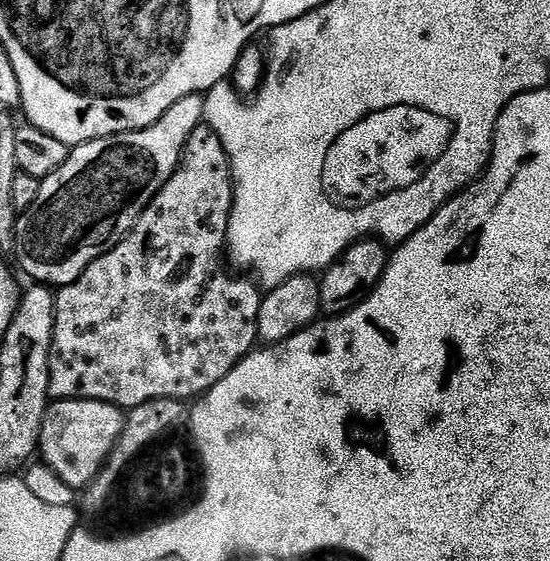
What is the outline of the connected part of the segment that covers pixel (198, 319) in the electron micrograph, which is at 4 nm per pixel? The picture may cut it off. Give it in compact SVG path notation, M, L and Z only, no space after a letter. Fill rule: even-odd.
M208 125L199 126L195 133L191 133L191 137L187 137L185 152L181 154L177 170L165 182L163 189L159 189L159 193L146 205L128 235L107 253L103 253L103 257L91 261L91 265L87 265L85 272L76 281L64 284L56 292L53 344L49 354L49 394L54 400L90 399L110 403L122 409L132 409L156 399L193 401L211 390L219 381L223 381L223 377L227 377L227 373L231 373L231 369L235 369L235 365L239 365L239 361L243 361L246 355L258 346L257 322L263 298L262 288L252 278L236 279L235 276L228 275L225 272L226 264L223 262L232 212L233 174L229 168L229 158L223 149L223 141L219 141L215 129Z

